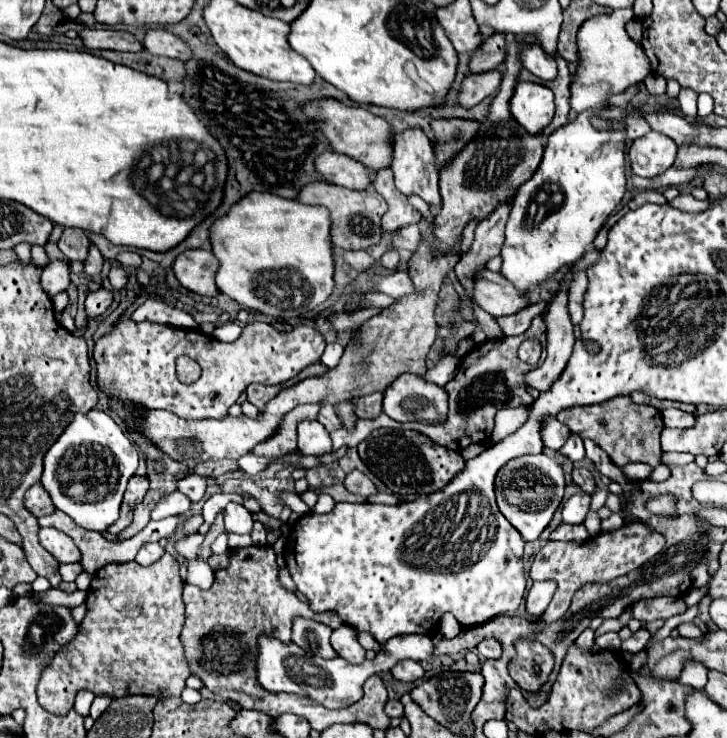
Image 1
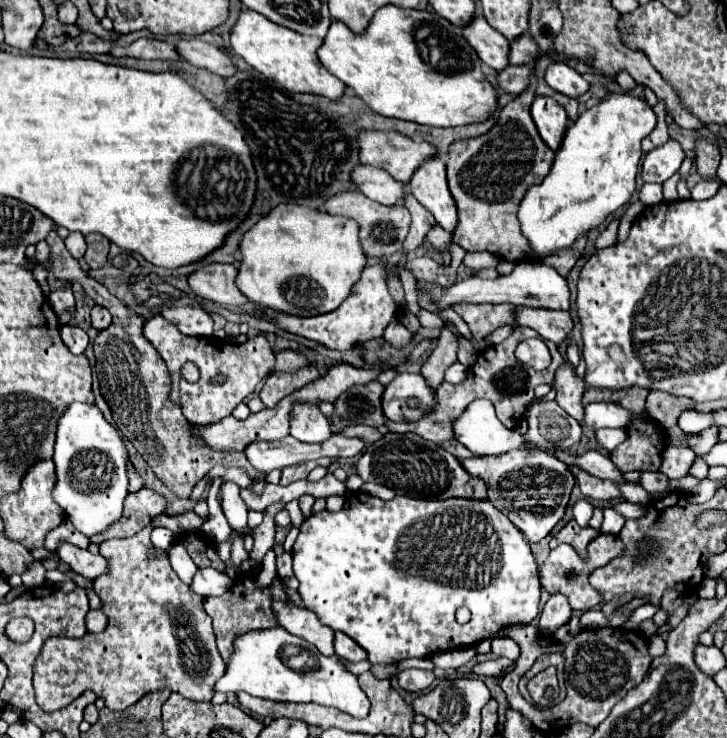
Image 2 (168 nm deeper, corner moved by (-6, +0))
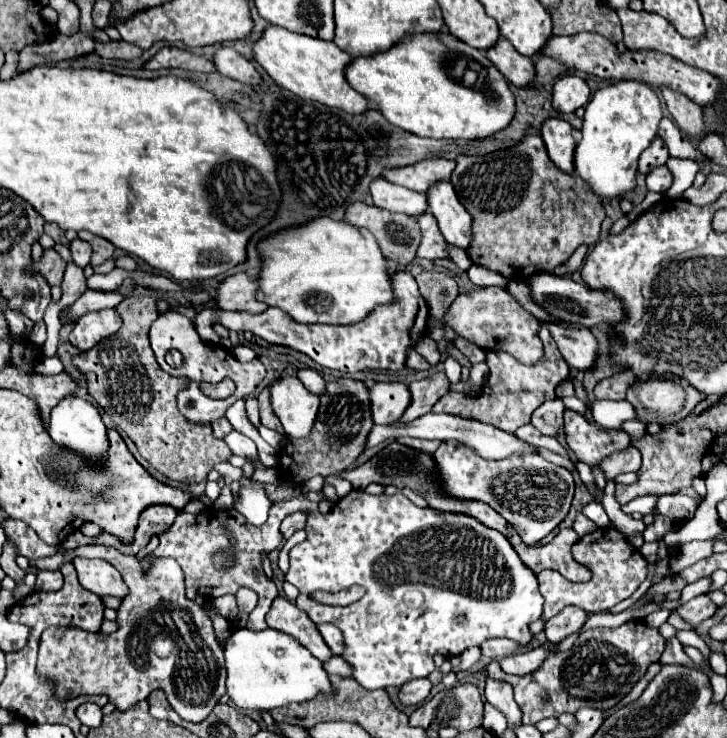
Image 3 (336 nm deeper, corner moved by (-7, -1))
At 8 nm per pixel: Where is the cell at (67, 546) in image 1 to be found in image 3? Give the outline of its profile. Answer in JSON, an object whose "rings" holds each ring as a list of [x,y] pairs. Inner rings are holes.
{"rings":[[[75,558],[73,566],[79,574],[79,582],[85,590],[97,594],[97,596],[115,596],[125,598],[129,588],[123,582],[121,574],[105,560],[87,560],[87,558]]]}

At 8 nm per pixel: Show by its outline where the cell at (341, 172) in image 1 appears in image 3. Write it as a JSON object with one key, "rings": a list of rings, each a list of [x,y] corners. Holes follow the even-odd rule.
{"rings":[[[377,178],[371,182],[371,196],[375,206],[391,212],[401,212],[407,216],[421,216],[427,212],[425,194],[411,192],[409,188],[387,182],[385,178]]]}

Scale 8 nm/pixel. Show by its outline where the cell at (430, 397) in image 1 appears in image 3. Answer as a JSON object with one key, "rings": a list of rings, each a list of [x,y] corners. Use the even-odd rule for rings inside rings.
{"rings":[[[377,382],[369,388],[369,396],[375,424],[395,424],[411,402],[409,388],[401,382]]]}

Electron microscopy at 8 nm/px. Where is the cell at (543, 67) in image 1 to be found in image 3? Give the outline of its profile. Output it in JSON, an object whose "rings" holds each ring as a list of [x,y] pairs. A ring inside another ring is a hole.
{"rings":[[[567,74],[561,80],[557,80],[553,86],[553,108],[557,112],[569,114],[585,106],[589,102],[589,96],[591,90],[587,82],[575,74]]]}

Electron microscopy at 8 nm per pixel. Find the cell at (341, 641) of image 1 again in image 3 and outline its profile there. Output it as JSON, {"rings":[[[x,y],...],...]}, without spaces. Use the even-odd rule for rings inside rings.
{"rings":[[[319,624],[317,630],[319,630],[319,634],[323,636],[325,644],[331,648],[331,652],[333,652],[335,656],[339,656],[339,654],[343,652],[343,636],[341,636],[339,628],[335,628],[333,624]]]}

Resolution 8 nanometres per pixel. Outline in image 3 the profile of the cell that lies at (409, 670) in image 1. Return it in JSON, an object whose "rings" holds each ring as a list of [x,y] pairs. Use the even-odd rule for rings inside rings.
{"rings":[[[417,678],[411,680],[409,684],[403,684],[399,690],[399,702],[403,706],[417,706],[423,702],[431,692],[431,682],[427,678]]]}

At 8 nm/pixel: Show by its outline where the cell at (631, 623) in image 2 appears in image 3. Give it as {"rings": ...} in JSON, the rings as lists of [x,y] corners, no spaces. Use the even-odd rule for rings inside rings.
{"rings":[[[705,577],[695,583],[687,584],[681,591],[679,602],[684,604],[696,596],[708,593],[711,587],[711,580],[709,580],[709,578],[710,577]]]}

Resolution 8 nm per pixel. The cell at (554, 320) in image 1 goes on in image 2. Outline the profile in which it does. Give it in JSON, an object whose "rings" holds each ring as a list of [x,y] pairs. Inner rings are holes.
{"rings":[[[564,361],[562,367],[558,367],[558,375],[554,375],[552,387],[556,389],[556,403],[578,423],[582,423],[584,409],[580,405],[580,399],[586,389],[586,383],[582,381],[582,377],[578,377],[576,367],[570,361]]]}

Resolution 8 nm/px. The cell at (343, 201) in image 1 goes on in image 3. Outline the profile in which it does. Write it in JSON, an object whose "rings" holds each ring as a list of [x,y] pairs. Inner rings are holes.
{"rings":[[[357,202],[347,208],[347,222],[353,226],[359,226],[359,228],[367,228],[377,238],[387,260],[393,260],[401,266],[409,266],[417,258],[417,248],[419,248],[419,240],[421,240],[417,218],[405,216],[405,214],[395,214],[395,212],[377,208],[377,206],[367,206],[365,202]]]}

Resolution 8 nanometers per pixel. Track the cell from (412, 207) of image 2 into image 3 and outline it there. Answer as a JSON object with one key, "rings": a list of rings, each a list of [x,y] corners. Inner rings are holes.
{"rings":[[[425,212],[419,216],[419,226],[421,226],[421,234],[423,234],[423,242],[417,250],[419,258],[427,258],[427,260],[437,260],[437,258],[449,258],[447,252],[447,242],[443,238],[443,234],[439,232],[437,220],[433,218],[433,214]]]}

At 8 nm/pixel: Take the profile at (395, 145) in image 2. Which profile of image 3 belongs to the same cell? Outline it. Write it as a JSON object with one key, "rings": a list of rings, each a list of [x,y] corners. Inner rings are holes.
{"rings":[[[435,158],[435,160],[417,162],[413,166],[405,166],[405,168],[393,168],[389,172],[383,172],[383,176],[385,176],[385,180],[389,180],[393,184],[427,194],[427,188],[431,188],[431,184],[441,182],[441,180],[449,182],[453,170],[455,170],[453,160]]]}

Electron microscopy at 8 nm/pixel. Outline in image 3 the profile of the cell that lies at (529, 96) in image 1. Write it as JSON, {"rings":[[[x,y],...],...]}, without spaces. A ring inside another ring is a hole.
{"rings":[[[549,118],[541,126],[541,138],[547,146],[549,158],[559,170],[569,174],[573,174],[573,156],[575,156],[575,140],[571,132],[573,128],[569,126],[569,122],[559,118]]]}

